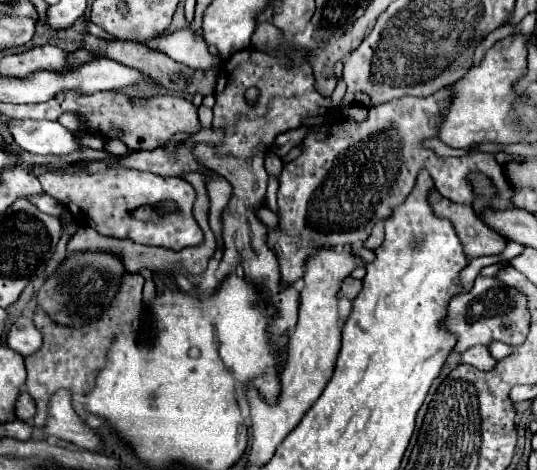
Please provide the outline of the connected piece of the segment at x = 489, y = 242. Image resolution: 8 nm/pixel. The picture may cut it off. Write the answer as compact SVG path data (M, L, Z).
M436 188L428 192L428 202L432 212L438 218L446 218L454 224L456 234L460 238L460 244L464 248L464 254L468 260L478 256L496 256L502 254L508 240L494 230L486 228L474 214L472 206L468 204L454 204L448 198L444 198Z

